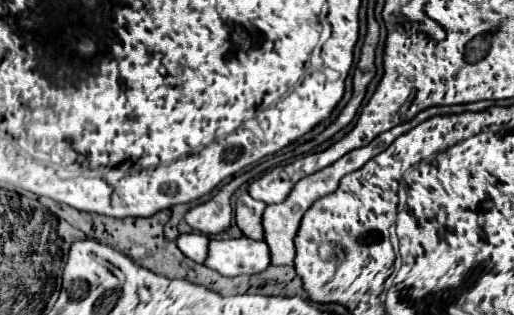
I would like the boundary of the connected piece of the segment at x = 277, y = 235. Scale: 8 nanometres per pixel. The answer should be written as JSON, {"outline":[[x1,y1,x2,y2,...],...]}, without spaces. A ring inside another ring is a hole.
{"outline":[[482,100,470,104,452,106,432,106,418,113,410,122,398,124,396,128,392,128,392,130,388,130,388,132,384,132,384,134,380,134,380,136,374,138,368,146,348,152,346,156,342,156,336,164,328,166,326,170,320,170,320,172,316,172,316,174,312,174,312,176,302,178,302,180,294,186,292,194,290,194,282,204,270,204,270,206,266,206,266,210,264,210,262,228,264,228,264,242,270,246,270,264,272,264,272,266,274,266,274,264,276,264,276,266,292,266,292,264,294,264,294,256,296,256,296,250,294,250,294,236,296,236,296,232,298,232,298,226,300,226,300,220,302,220,304,212,306,212,318,198,322,198,322,196,326,196,326,194,332,194,332,192,338,188,338,182,340,182,346,174,350,174,350,172,362,168,370,158,374,158,376,154,384,152,400,134,410,132,412,128,416,128,416,126,423,121,436,115,461,114,465,111,480,112,486,110,490,106,492,106,492,100]]}

